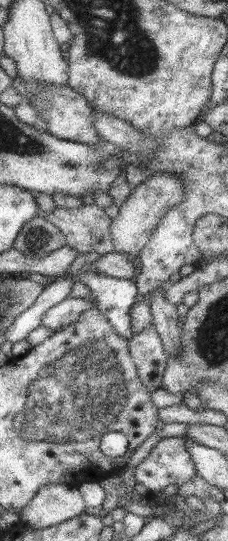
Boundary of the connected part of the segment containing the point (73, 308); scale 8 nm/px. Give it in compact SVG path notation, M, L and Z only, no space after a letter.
M68 296L56 306L52 306L52 308L44 311L42 318L40 318L40 324L44 328L48 328L48 330L59 331L70 323L74 323L84 310L92 307L94 304L95 302L90 302L86 298L81 299Z

